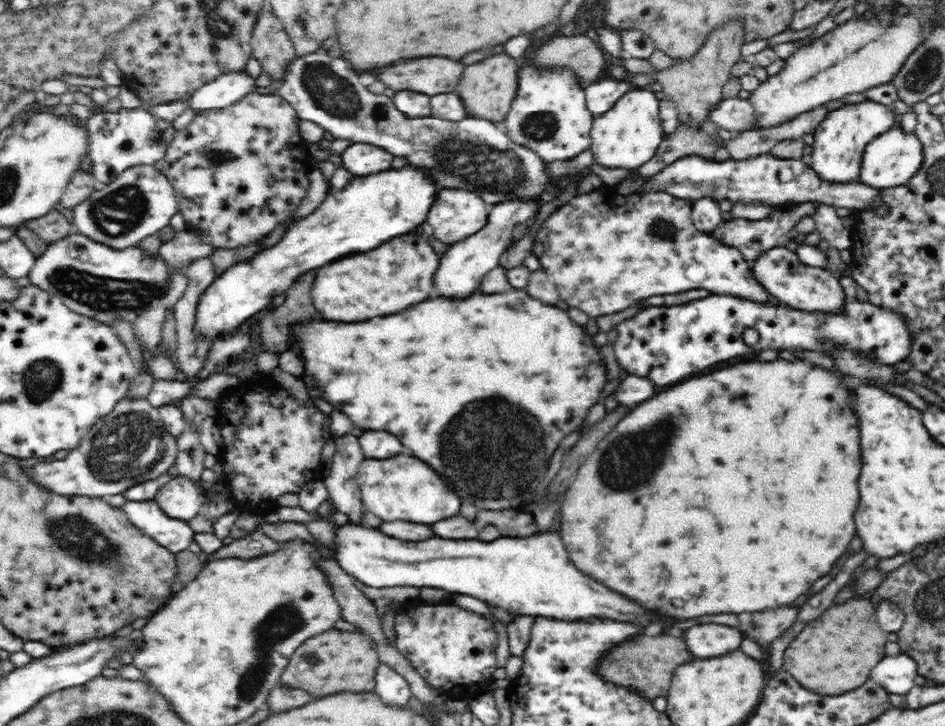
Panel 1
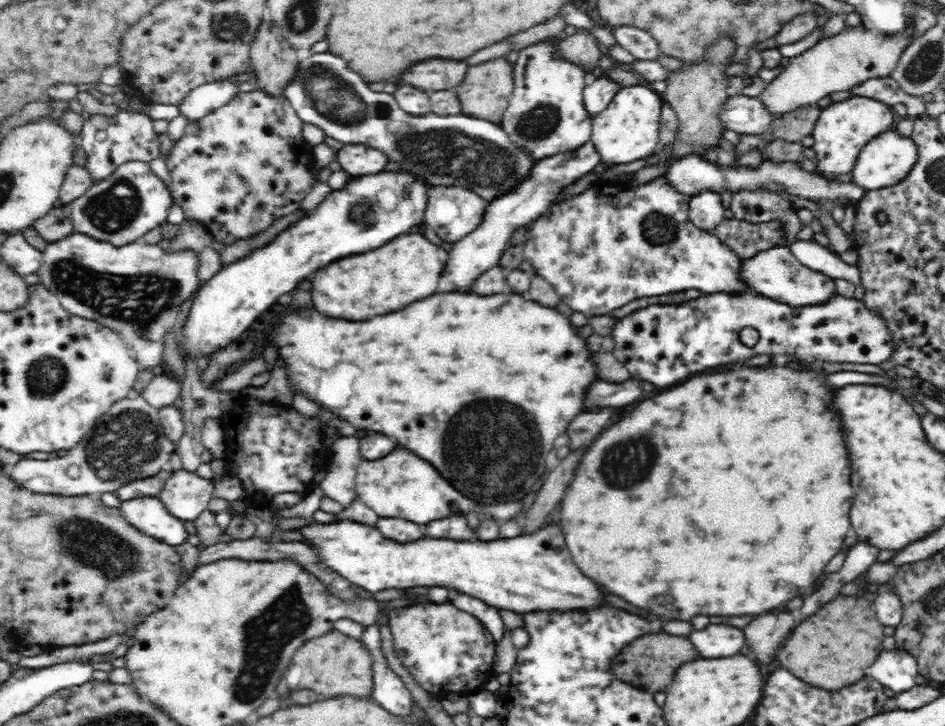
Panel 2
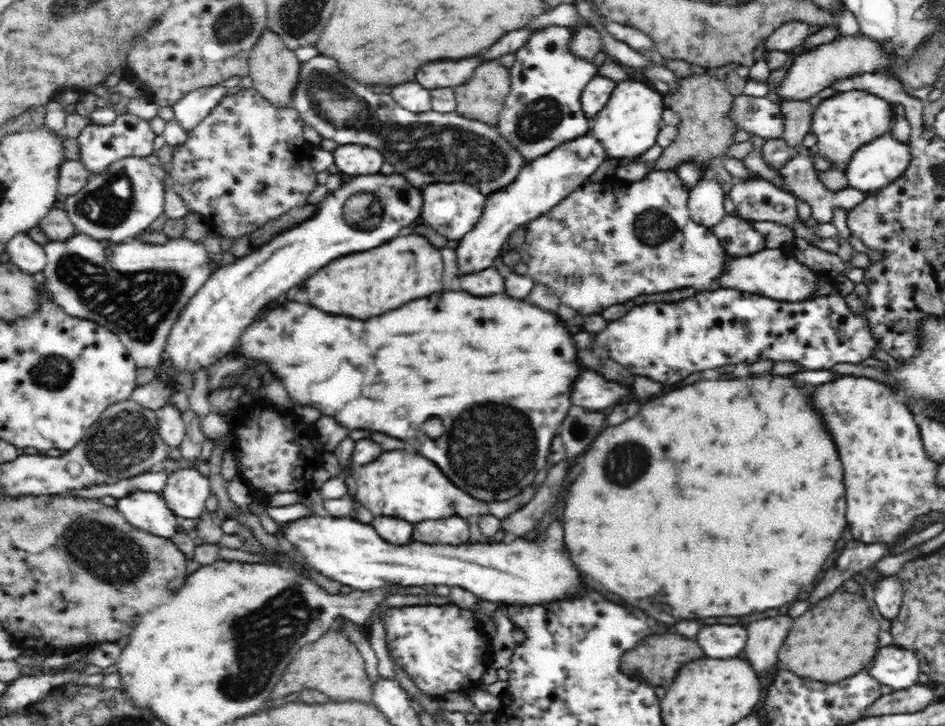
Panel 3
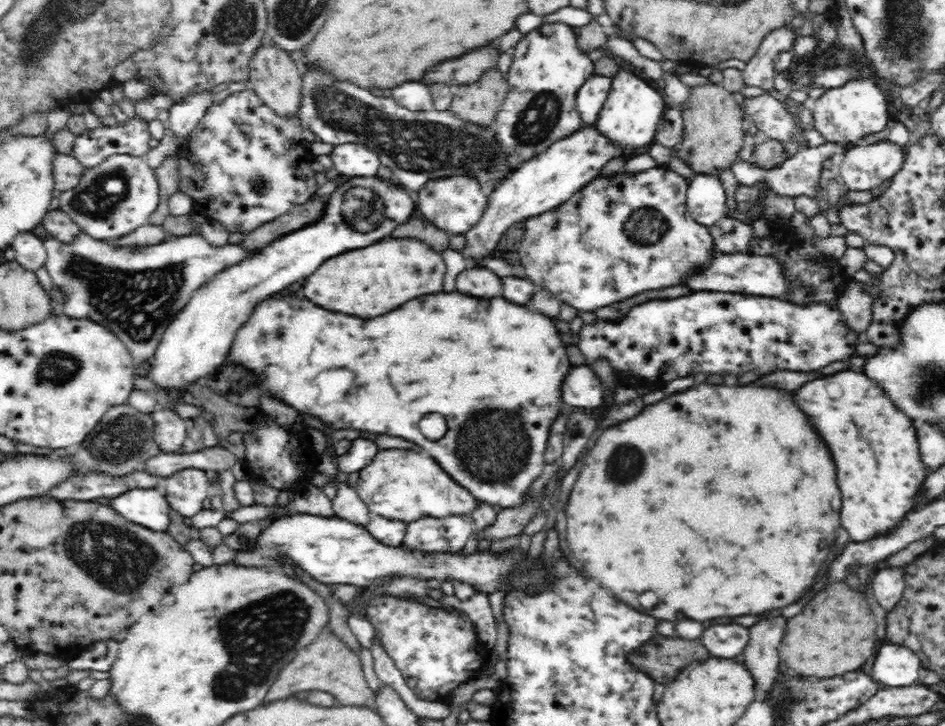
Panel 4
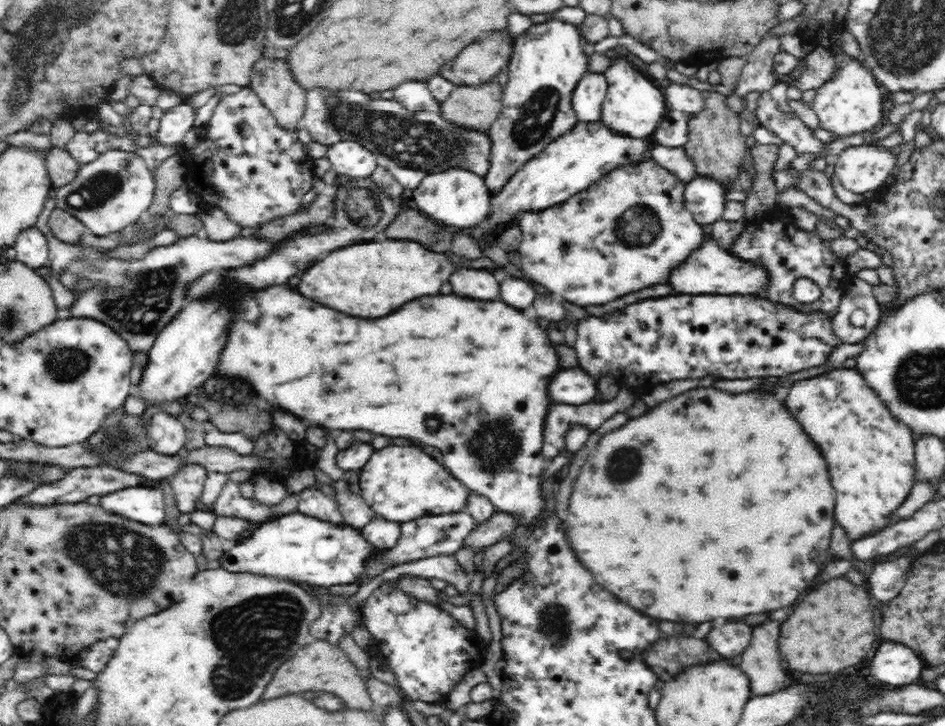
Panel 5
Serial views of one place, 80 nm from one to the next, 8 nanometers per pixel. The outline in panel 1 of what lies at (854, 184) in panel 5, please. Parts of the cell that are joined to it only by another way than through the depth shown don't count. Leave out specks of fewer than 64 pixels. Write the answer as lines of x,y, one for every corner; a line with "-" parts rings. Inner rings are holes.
898,126
880,134
866,146
858,182
872,189
888,189
905,184
917,173
924,163
924,147
915,133
908,134

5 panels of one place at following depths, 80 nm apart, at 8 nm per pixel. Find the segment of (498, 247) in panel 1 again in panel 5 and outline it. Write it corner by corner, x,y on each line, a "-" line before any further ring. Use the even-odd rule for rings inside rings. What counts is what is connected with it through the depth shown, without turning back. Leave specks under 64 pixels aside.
602,119
596,122
581,122
550,142
532,161
518,170
500,195
491,197
491,210
487,218
467,231
480,245
486,236
496,238
498,228
514,223
516,214
523,210
542,210
577,196
609,172
638,163
646,152
654,148
651,137
633,138
612,131

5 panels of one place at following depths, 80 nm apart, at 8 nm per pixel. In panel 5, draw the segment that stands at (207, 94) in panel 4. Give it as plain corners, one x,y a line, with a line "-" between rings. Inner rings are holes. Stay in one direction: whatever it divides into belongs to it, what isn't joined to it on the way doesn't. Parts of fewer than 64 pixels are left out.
178,104
165,111
158,122
158,132
154,144
158,146
178,146
186,132
194,127
195,109
188,104

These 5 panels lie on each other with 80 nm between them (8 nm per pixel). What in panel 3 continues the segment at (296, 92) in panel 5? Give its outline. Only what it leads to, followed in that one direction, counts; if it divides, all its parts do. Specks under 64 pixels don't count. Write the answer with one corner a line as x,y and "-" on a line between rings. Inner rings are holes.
266,26
251,50
248,73
252,77
253,87
266,101
270,101
277,108
287,108
292,107
292,98
296,86
299,85
300,64
295,50
290,50
285,42

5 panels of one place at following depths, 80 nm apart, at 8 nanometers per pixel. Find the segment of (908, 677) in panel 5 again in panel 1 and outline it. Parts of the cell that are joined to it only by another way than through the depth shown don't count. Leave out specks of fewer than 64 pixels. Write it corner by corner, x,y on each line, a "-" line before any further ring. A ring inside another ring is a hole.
906,653
882,658
872,668
872,674
870,674
872,680
878,682
884,690
888,690
890,694
900,694
900,696
910,692
918,675
917,662

